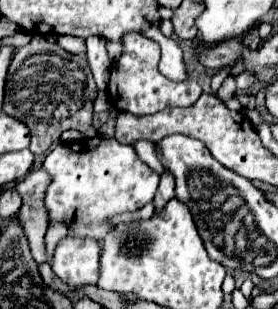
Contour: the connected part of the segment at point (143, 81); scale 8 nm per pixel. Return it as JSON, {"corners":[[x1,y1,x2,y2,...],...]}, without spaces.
{"corners":[[125,34,123,36,123,54,111,66,109,78,109,98,111,104,121,112,131,112,135,116,155,114,169,106,191,106,201,96,201,86,197,82,181,82,175,84,159,72,159,44,145,38,143,34]]}

